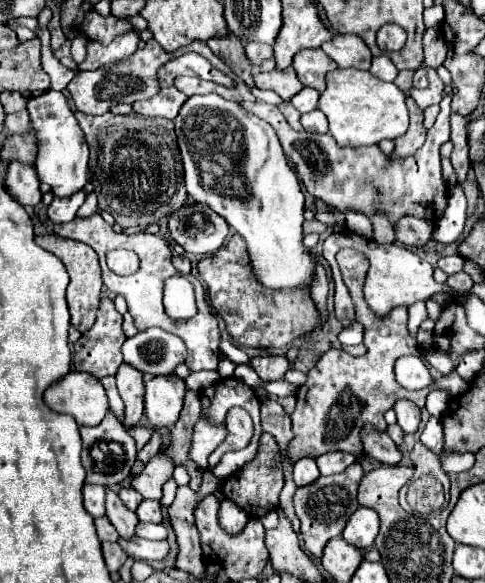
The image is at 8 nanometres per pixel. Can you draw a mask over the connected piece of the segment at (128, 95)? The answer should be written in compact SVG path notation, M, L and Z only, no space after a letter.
M155 39L147 41L143 49L137 49L129 59L111 63L107 67L99 67L95 71L77 71L77 75L69 83L69 93L81 113L87 115L105 115L113 105L117 103L135 103L143 99L151 99L159 93L159 81L157 81L157 71L173 59L175 53L163 53L159 49L159 43Z

